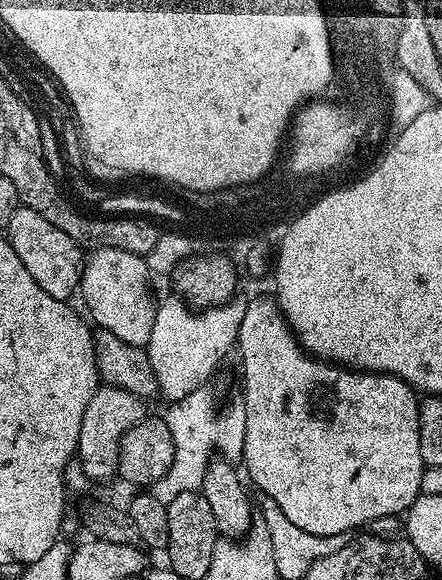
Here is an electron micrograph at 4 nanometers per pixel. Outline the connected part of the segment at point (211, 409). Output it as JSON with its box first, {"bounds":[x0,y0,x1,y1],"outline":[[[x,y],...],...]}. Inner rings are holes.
{"bounds":[153,387,245,505],"outline":[[[204,387],[197,391],[189,391],[189,395],[185,395],[185,399],[177,399],[166,406],[167,413],[164,412],[162,418],[169,427],[169,435],[173,435],[173,463],[167,474],[153,487],[155,497],[161,499],[161,503],[168,505],[170,501],[177,499],[177,495],[181,495],[185,491],[202,490],[203,480],[213,461],[211,452],[214,449],[220,449],[223,452],[220,453],[222,460],[232,463],[242,462],[243,448],[245,447],[245,403],[242,396],[235,395],[228,399],[227,405],[228,409],[224,413],[219,413],[214,391],[211,390],[211,387]]]}

